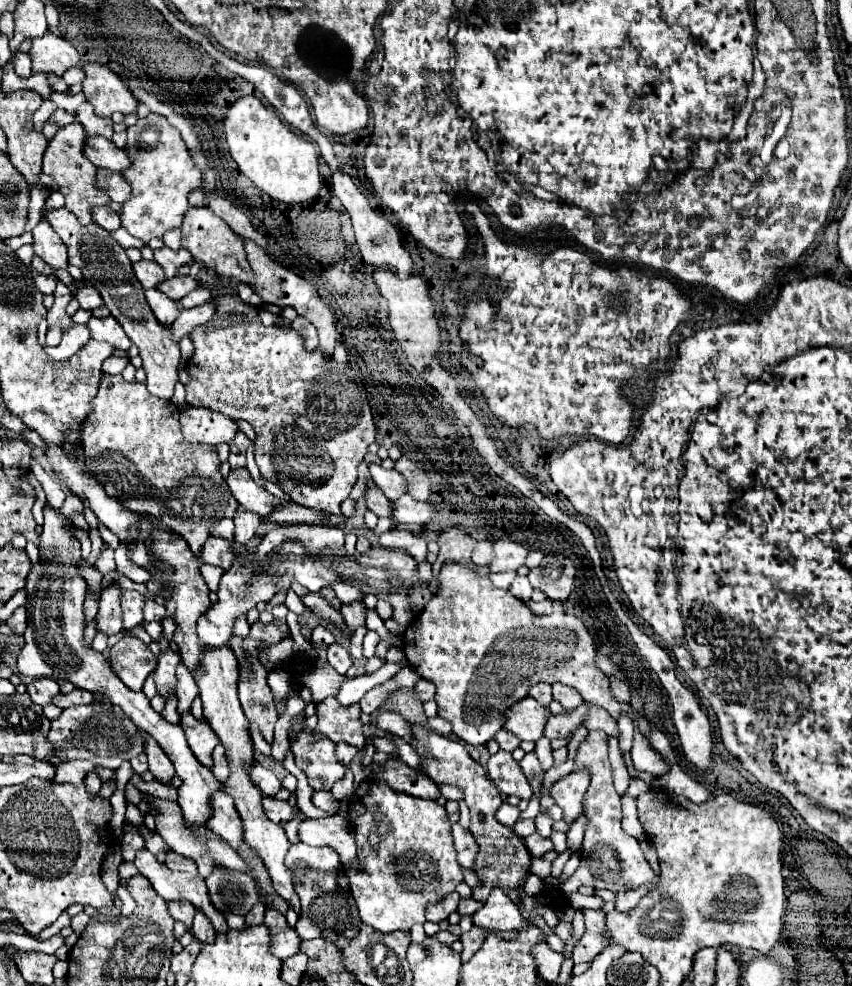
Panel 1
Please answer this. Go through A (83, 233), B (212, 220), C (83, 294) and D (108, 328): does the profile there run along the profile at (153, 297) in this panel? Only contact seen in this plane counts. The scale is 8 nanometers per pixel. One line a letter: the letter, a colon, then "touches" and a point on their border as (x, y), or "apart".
A: touches (152, 311)
B: apart
C: apart
D: apart

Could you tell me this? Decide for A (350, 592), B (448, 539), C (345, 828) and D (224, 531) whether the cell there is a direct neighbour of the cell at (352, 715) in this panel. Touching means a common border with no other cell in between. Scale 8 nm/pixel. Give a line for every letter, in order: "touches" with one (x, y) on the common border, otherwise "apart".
A: apart
B: apart
C: apart
D: apart

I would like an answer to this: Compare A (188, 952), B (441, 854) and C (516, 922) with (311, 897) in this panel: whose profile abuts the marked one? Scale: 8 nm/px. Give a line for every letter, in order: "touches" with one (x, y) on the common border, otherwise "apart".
A: apart
B: touches (356, 906)
C: apart

